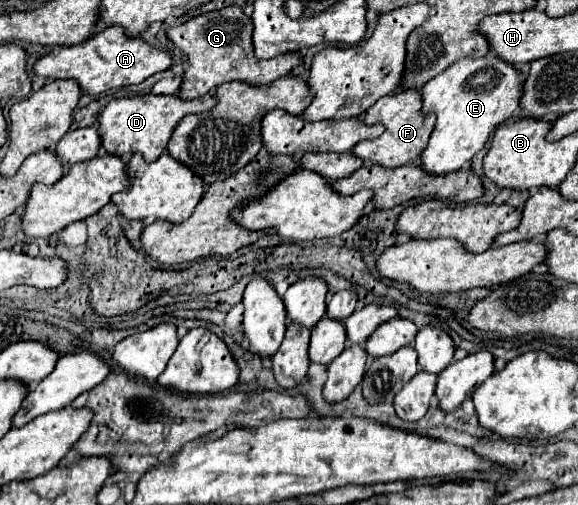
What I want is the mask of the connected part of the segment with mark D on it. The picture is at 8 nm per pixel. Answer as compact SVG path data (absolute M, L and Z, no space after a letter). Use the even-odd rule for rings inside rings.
M140 95L140 97L126 97L110 101L102 113L98 115L98 131L102 137L102 147L106 153L128 157L132 153L142 153L148 163L156 161L162 151L166 149L172 131L182 121L182 117L190 113L204 113L216 105L216 97L192 99L186 101L178 95Z

